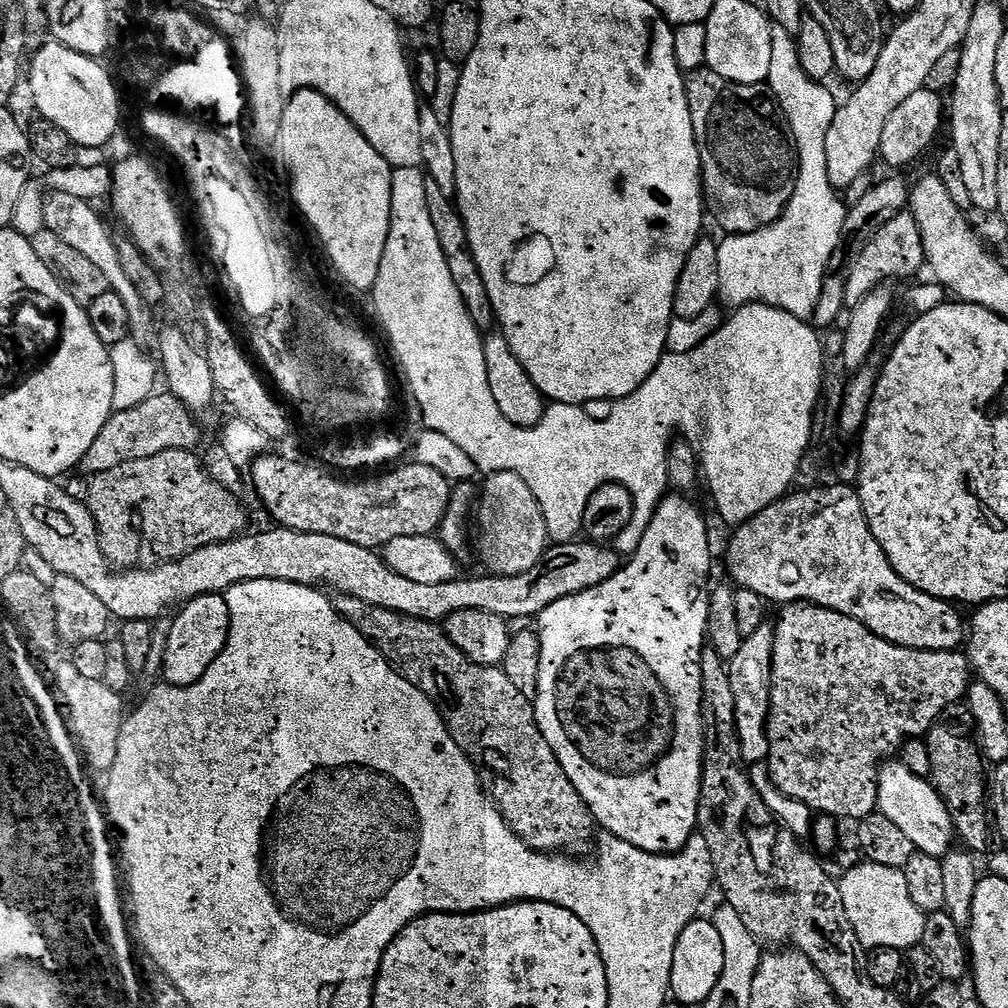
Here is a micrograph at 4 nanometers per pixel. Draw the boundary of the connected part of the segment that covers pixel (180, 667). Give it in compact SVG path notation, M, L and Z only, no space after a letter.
M206 594L187 601L176 614L168 627L162 680L181 688L202 679L206 670L210 670L214 658L218 658L226 646L230 634L230 606L223 595Z

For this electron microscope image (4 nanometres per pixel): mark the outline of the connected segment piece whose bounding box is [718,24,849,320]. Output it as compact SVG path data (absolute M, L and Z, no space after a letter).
M778 24L773 25L772 32L772 65L767 83L781 106L781 113L791 124L791 132L796 142L798 167L794 181L794 194L786 210L770 226L747 232L741 236L725 235L719 241L718 278L720 282L719 303L729 304L735 310L743 304L769 304L786 310L800 320L808 320L818 306L824 280L830 275L832 255L836 247L842 244L844 223L849 209L845 201L838 197L838 189L830 182L830 170L826 160L826 137L834 120L838 100L823 83L811 79L802 68L799 60L797 39L793 33Z

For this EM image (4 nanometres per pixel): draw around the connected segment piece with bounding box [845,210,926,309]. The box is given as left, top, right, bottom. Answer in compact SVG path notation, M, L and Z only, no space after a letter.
M905 210L886 222L874 235L868 244L855 257L852 269L847 269L845 302L849 309L858 306L866 294L876 288L896 280L904 280L907 276L916 276L926 268L923 250L922 232L918 222L912 217L910 211Z

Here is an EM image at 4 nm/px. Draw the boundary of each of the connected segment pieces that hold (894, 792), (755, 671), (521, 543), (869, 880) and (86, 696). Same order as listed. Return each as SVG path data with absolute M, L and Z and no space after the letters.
M888 762L881 767L878 812L897 823L910 837L910 842L914 842L917 852L928 856L947 856L953 847L952 839L958 836L956 825L952 823L952 811L937 792L935 783L914 774L903 762Z
M762 627L754 634L746 636L742 642L742 650L738 650L738 654L734 654L734 658L727 661L730 687L734 690L736 736L740 740L744 763L748 766L763 765L768 759L768 692L772 689L775 638L775 627Z
M494 472L487 477L488 480L484 484L484 493L479 493L478 508L480 504L480 560L485 564L487 571L494 576L517 576L518 574L526 574L526 570L534 570L534 566L538 566L538 562L543 558L545 552L550 547L550 537L548 527L546 526L546 518L542 514L542 506L538 506L538 498L534 498L534 490L530 490L530 486L526 486L526 482L522 482L522 478L518 478L518 474L513 472Z
M871 862L863 863L857 868L850 869L844 877L841 875L838 880L846 914L850 914L850 922L854 922L854 930L861 945L868 950L877 948L907 950L917 947L924 939L926 914L914 904L903 871Z
M71 662L57 666L54 688L66 713L68 730L72 733L87 767L91 771L93 768L100 774L106 774L114 766L114 758L118 754L118 738L126 719L125 697L110 690L110 686L106 686L103 680L85 678Z

